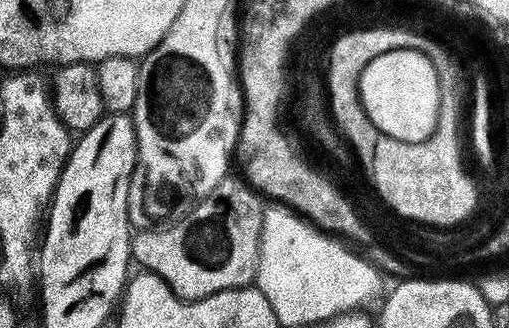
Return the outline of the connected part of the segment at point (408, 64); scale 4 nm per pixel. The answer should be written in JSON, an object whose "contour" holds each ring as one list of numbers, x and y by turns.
{"contour":[[388,50,364,66,358,82,358,98,368,118,383,136,404,142,420,142,432,134,440,118,440,85,432,62,418,50]]}

